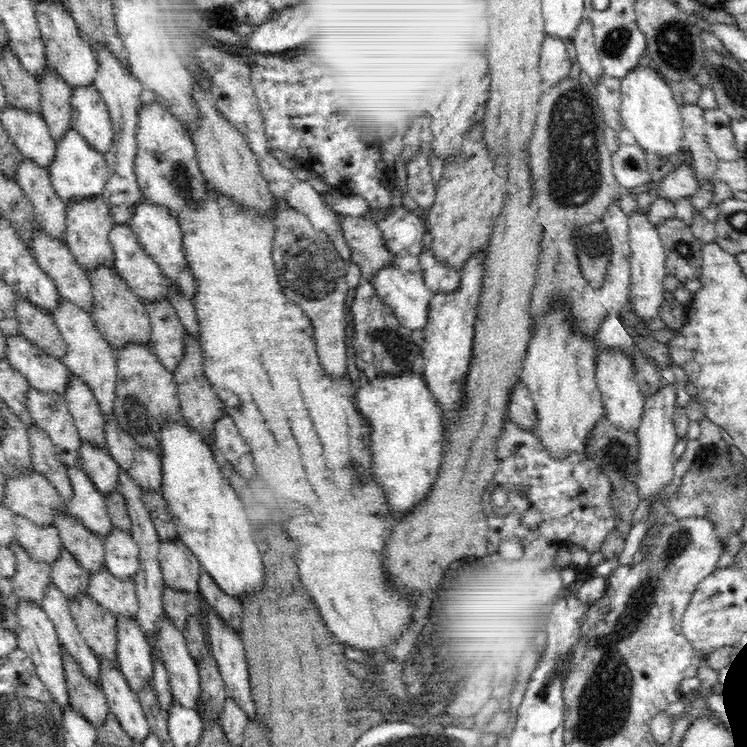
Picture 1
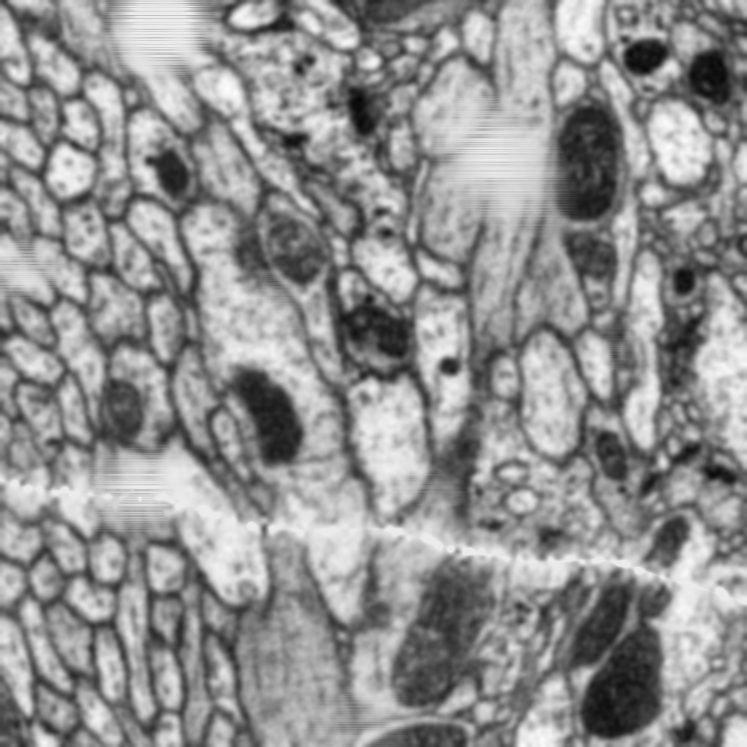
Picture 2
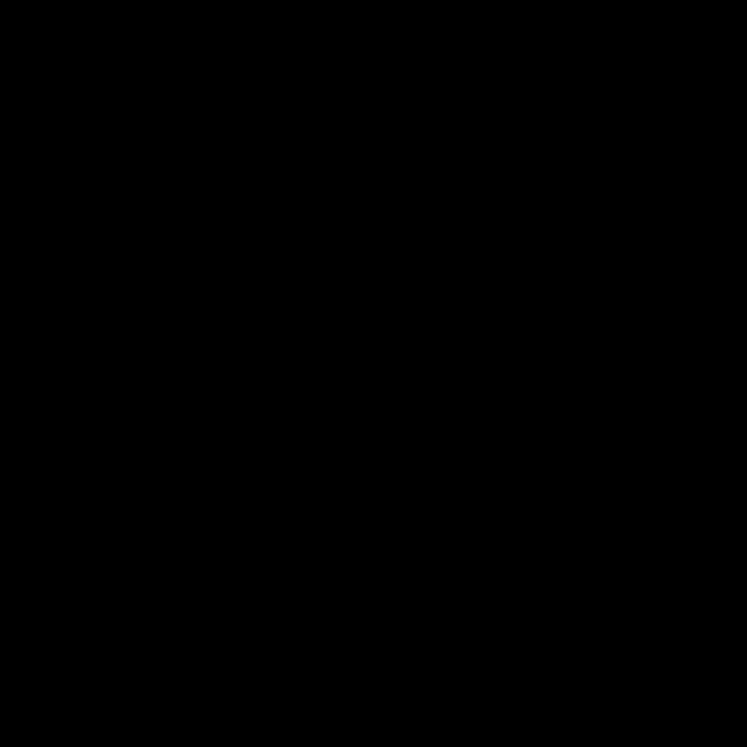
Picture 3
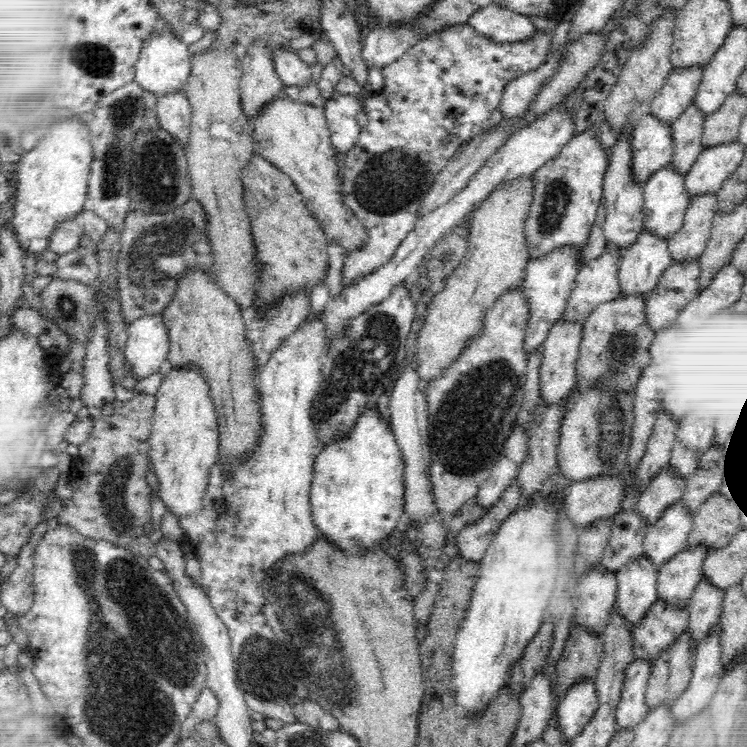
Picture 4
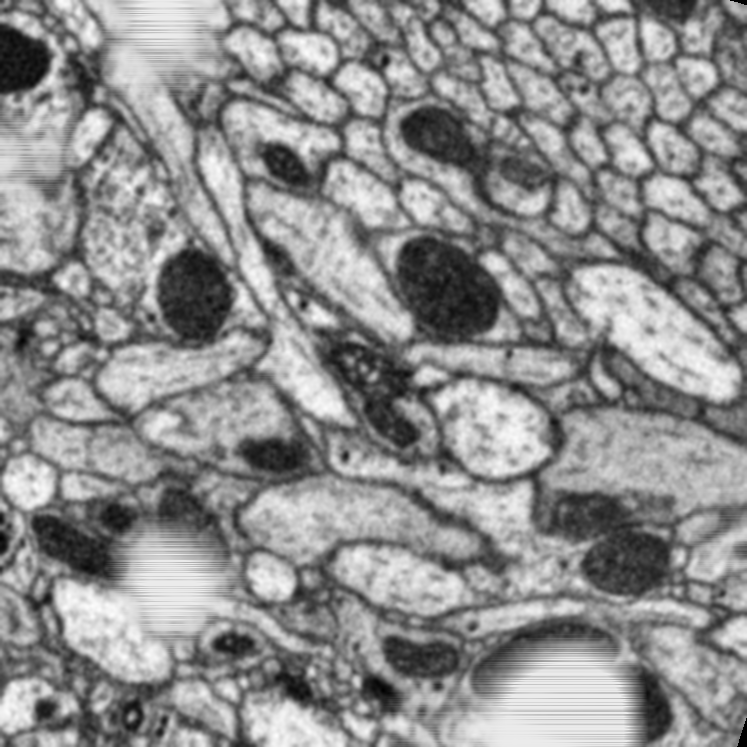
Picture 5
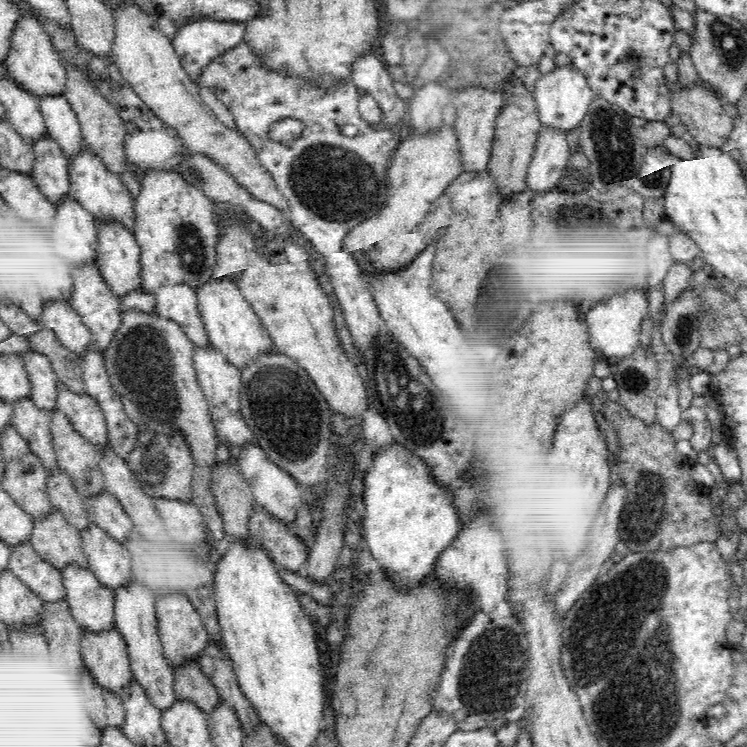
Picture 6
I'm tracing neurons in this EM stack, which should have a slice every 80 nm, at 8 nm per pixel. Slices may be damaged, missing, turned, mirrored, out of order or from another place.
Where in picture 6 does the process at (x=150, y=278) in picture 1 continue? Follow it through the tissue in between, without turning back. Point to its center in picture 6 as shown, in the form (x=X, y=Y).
(x=174, y=300)

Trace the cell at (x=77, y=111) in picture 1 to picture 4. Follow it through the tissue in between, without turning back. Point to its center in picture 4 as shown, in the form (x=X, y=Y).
(x=652, y=143)

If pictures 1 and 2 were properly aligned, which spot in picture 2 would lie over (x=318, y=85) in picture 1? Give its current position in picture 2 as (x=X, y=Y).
(x=303, y=57)

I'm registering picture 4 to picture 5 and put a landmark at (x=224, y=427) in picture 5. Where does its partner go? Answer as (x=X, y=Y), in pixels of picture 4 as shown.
(x=276, y=248)

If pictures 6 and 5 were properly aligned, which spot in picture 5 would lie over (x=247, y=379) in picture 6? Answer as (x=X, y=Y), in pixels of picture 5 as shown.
(x=426, y=240)

